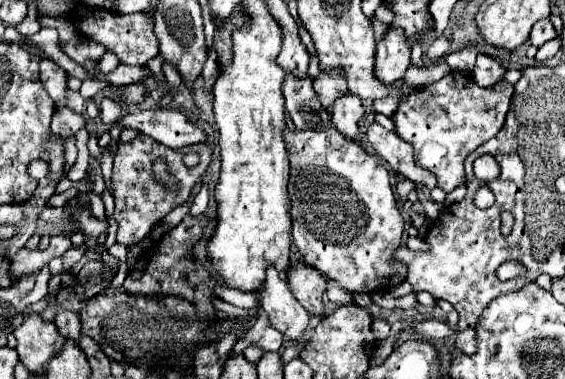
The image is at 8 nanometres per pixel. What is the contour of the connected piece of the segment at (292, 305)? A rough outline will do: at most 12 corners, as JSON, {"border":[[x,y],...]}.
{"border":[[274,265],[266,269],[260,309],[286,341],[300,339],[308,311]]}

